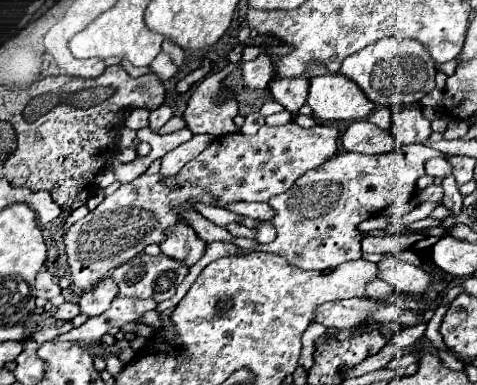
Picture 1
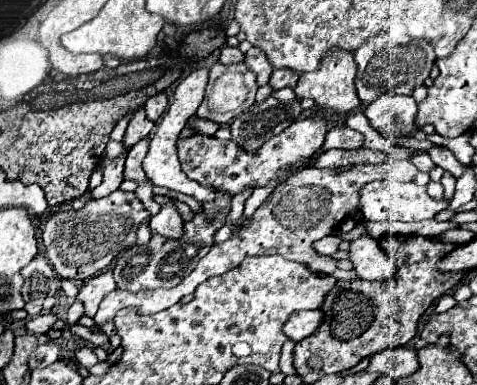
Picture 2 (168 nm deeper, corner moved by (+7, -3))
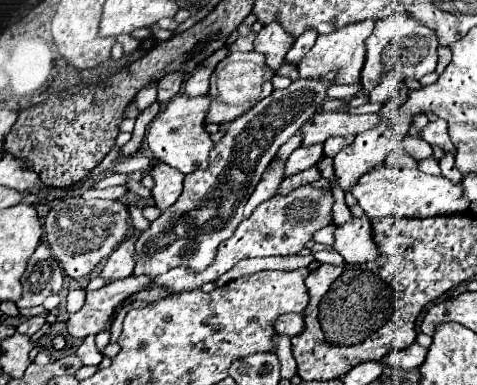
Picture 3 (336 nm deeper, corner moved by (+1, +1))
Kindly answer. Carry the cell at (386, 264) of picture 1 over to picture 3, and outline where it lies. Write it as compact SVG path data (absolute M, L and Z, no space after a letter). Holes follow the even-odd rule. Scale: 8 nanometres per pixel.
M353 217L351 221L337 225L333 249L343 255L347 263L369 263L377 259L377 247L371 239L371 223L367 217Z

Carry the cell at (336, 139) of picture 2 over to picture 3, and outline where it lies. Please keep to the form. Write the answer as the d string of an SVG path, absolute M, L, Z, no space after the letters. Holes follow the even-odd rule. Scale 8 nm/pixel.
M329 137L327 141L325 141L325 155L327 157L335 157L343 147L347 147L347 145L351 145L353 143L353 139L355 137Z

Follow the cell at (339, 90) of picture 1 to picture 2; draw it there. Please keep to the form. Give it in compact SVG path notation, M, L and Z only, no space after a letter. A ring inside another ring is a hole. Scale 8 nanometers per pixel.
M335 49L335 53L331 53L329 57L323 59L321 67L317 71L311 71L311 73L303 73L299 77L299 83L295 87L295 95L299 99L313 99L317 107L321 109L329 109L337 115L349 115L353 111L359 109L361 101L355 93L355 61L353 61L353 53L349 51L341 51L341 49Z

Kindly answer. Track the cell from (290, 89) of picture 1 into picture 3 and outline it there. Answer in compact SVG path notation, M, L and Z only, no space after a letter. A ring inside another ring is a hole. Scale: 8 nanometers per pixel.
M307 29L307 31L303 31L303 33L295 39L295 43L293 43L291 51L287 53L285 61L297 65L297 63L303 59L303 55L315 45L315 39L317 39L317 31L315 31L315 29Z

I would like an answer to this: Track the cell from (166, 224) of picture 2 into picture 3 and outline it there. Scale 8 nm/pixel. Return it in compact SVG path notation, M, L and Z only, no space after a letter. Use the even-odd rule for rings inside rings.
M155 163L147 175L153 177L155 181L155 187L151 189L151 195L153 195L153 201L159 209L169 209L171 205L175 205L175 201L179 199L181 191L183 191L183 173L165 165L165 163Z

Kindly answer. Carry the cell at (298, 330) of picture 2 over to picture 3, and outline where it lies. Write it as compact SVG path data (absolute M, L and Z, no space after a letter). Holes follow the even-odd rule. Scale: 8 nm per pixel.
M287 313L287 315L281 315L275 319L275 333L285 333L289 337L293 335L299 335L303 331L305 323L303 323L303 317L299 313Z

